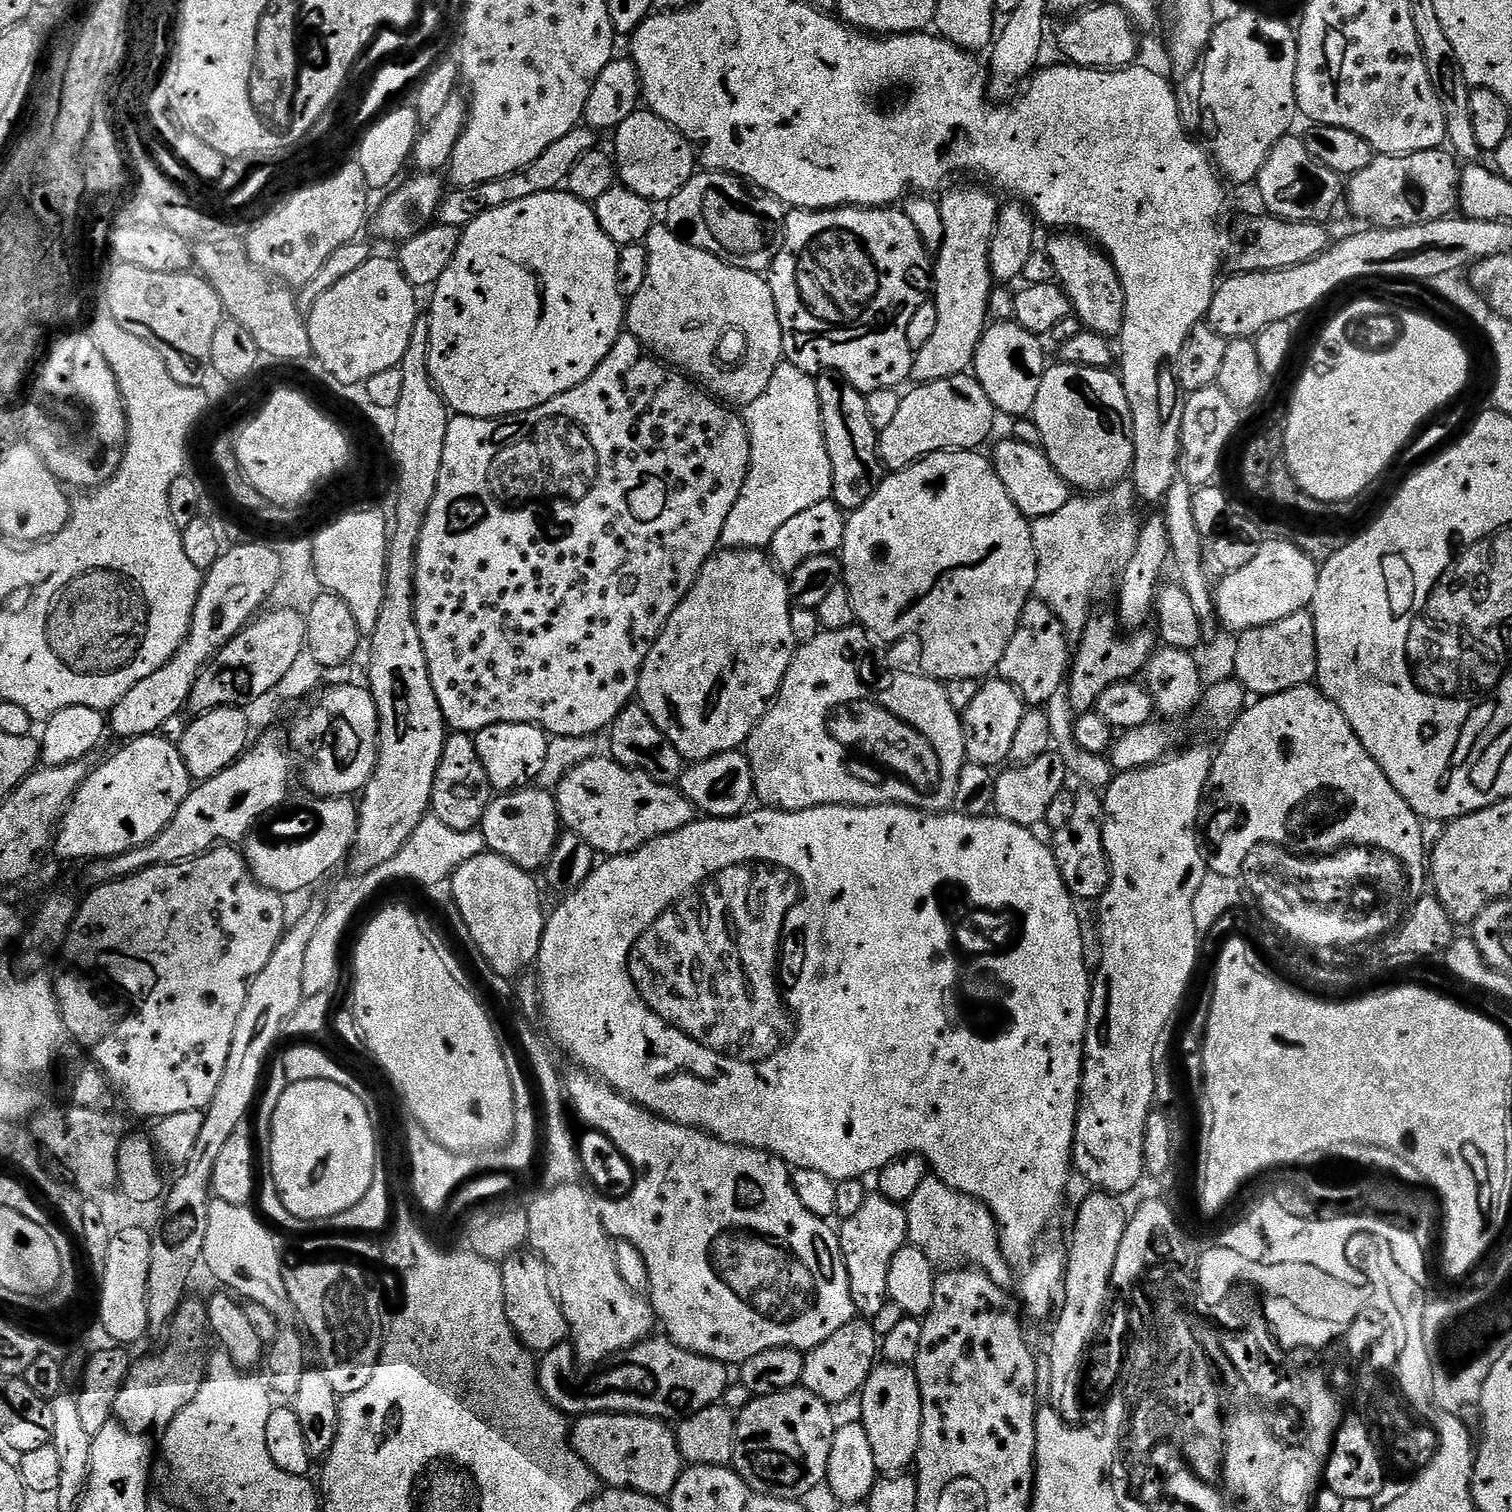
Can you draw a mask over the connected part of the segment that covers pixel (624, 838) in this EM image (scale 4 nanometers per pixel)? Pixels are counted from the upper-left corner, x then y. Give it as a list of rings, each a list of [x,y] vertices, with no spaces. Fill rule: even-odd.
[[[611,758],[600,759],[584,760],[574,766],[554,790],[561,825],[578,834],[578,838],[586,838],[598,854],[608,858],[626,856],[651,840],[682,830],[697,819],[695,806],[680,793],[679,787],[654,782],[654,778],[633,768],[624,768]]]

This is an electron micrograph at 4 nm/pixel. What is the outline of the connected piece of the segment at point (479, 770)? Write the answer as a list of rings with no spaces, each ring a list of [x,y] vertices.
[[[452,732],[444,741],[438,774],[434,774],[431,815],[442,818],[442,822],[446,822],[450,830],[470,832],[479,829],[484,811],[493,798],[494,789],[478,758],[475,739],[467,732]]]

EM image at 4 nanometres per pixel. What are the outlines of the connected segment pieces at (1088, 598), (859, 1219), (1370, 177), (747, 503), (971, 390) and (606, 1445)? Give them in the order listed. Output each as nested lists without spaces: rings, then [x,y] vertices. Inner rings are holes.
[[[1076,494],[1068,499],[1062,510],[1058,510],[1058,514],[1032,520],[1031,526],[1038,558],[1035,599],[1046,602],[1046,606],[1058,614],[1069,637],[1079,637],[1094,615],[1092,595],[1096,592],[1096,585],[1104,580],[1100,575],[1100,568],[1104,568],[1104,504],[1096,504],[1096,494]]]
[[[869,1194],[862,1210],[858,1210],[858,1214],[854,1214],[854,1218],[845,1220],[839,1225],[838,1235],[840,1249],[844,1255],[846,1270],[850,1278],[850,1294],[854,1298],[854,1306],[861,1317],[870,1318],[874,1314],[878,1314],[878,1310],[882,1310],[882,1306],[890,1303],[886,1290],[886,1277],[890,1271],[890,1261],[894,1258],[894,1254],[898,1254],[898,1250],[902,1250],[904,1245],[909,1243],[907,1214],[901,1205],[890,1202],[890,1198],[879,1194]]]
[[[1444,148],[1422,150],[1418,154],[1405,156],[1373,155],[1372,164],[1366,170],[1347,177],[1346,208],[1360,220],[1372,220],[1373,225],[1398,228],[1401,224],[1425,224],[1451,217],[1458,208],[1458,160]]]
[[[782,362],[774,370],[774,378],[770,378],[770,386],[762,390],[762,395],[754,398],[742,412],[742,419],[748,428],[748,448],[751,462],[748,464],[746,482],[742,486],[742,494],[738,494],[738,502],[734,502],[734,510],[730,510],[730,518],[726,518],[726,526],[722,526],[721,545],[725,549],[759,548],[767,549],[772,543],[778,529],[790,522],[802,510],[810,510],[810,506],[818,506],[818,502],[829,499],[832,495],[832,467],[830,454],[826,450],[818,390],[811,372],[798,370],[798,366]]]
[[[965,374],[942,378],[938,382],[916,384],[900,397],[898,411],[890,426],[878,433],[880,463],[889,473],[900,472],[933,456],[935,452],[976,450],[992,432],[998,413],[986,398],[975,375]]]
[[[599,1412],[597,1416],[581,1416],[571,1425],[570,1428],[570,1443],[572,1449],[581,1456],[586,1462],[586,1466],[590,1466],[590,1470],[594,1470],[594,1474],[601,1480],[608,1488],[629,1488],[631,1492],[641,1492],[647,1496],[655,1496],[657,1498],[667,1498],[671,1496],[674,1486],[678,1482],[680,1473],[686,1467],[686,1461],[680,1455],[680,1447],[676,1441],[675,1431],[665,1421],[656,1420],[653,1416],[626,1416],[623,1414],[613,1414],[610,1412]]]

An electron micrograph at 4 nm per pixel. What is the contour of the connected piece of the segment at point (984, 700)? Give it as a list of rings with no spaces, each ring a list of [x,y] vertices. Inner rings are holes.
[[[999,678],[985,679],[974,697],[974,702],[970,702],[970,706],[966,706],[962,714],[965,757],[978,766],[999,769],[1008,760],[1014,733],[1022,723],[1025,711],[1025,702],[1013,684]]]

